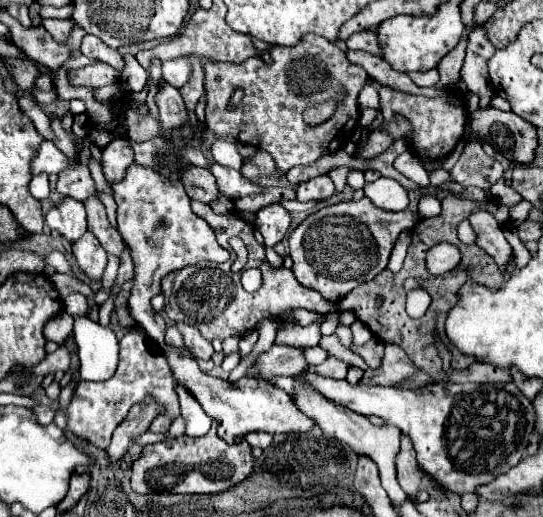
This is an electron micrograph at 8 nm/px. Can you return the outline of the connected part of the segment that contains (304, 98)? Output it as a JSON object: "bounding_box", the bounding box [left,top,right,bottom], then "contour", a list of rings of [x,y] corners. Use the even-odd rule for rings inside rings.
{"bounding_box":[205,36,369,172],"contour":[[[305,36],[301,44],[293,48],[281,48],[273,46],[269,50],[273,62],[267,64],[259,56],[253,56],[251,60],[245,60],[241,64],[229,64],[229,62],[217,62],[205,66],[205,90],[207,90],[207,128],[215,132],[219,138],[235,138],[241,144],[251,144],[255,148],[261,148],[273,156],[277,166],[287,172],[293,166],[303,166],[315,162],[323,154],[331,154],[339,150],[351,136],[353,128],[359,122],[359,106],[357,106],[357,94],[365,80],[369,78],[367,72],[351,64],[347,60],[347,54],[337,46],[329,44],[327,40],[321,40],[321,36]],[[233,88],[243,88],[245,96],[239,108],[229,110],[229,96],[233,94]],[[327,100],[337,100],[335,114],[321,126],[309,126],[303,120],[303,112],[311,106],[323,104]]]}

